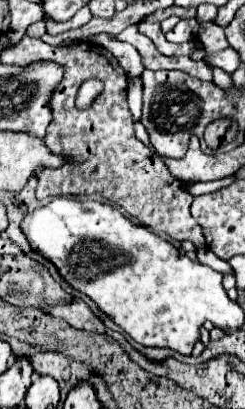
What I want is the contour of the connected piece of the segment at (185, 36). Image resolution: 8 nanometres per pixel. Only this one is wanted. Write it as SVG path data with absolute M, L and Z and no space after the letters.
M196 18L182 19L176 23L172 31L166 33L166 39L172 43L184 43L184 41L190 41L191 36L195 36L197 30L199 30L199 23Z

